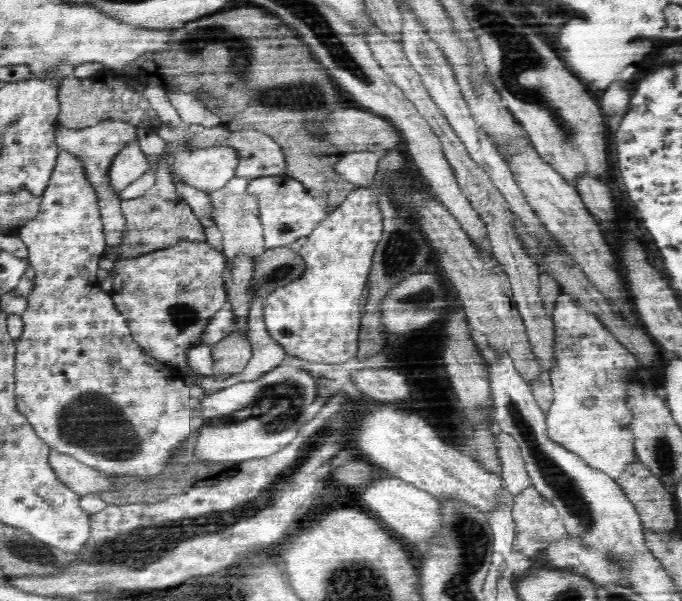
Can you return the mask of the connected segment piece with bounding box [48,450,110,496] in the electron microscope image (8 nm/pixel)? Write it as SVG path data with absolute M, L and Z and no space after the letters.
M56 450L49 453L50 463L56 471L56 475L68 488L76 494L98 494L109 489L110 480L102 472L68 454L61 454Z

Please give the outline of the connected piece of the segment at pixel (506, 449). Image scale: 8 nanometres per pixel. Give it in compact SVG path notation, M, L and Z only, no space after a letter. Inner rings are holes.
M502 430L498 431L497 440L497 452L502 465L500 477L506 489L512 495L517 495L531 485L520 448L514 437Z

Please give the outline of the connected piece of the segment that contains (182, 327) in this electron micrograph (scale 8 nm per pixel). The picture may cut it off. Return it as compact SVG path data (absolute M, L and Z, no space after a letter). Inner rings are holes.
M181 240L171 247L163 247L158 250L139 255L135 259L123 259L113 262L115 275L112 288L108 293L111 294L115 302L116 309L128 324L130 333L139 344L144 355L159 359L160 362L167 363L172 370L179 373L190 372L191 375L184 378L184 382L192 387L200 387L200 374L192 371L187 363L186 352L200 345L200 339L204 334L204 328L210 324L212 316L222 309L228 296L227 277L234 262L230 260L224 251L217 247L212 247L206 241L190 242Z

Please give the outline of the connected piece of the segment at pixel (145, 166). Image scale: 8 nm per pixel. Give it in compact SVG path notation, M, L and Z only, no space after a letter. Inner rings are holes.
M138 141L128 142L110 164L110 185L114 193L121 193L124 188L138 180L144 172L150 170L150 162L140 149Z

